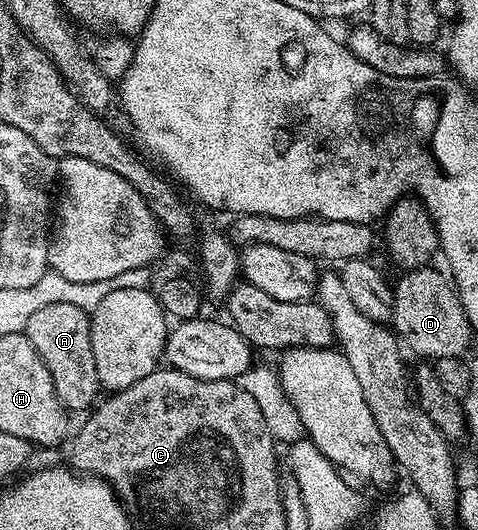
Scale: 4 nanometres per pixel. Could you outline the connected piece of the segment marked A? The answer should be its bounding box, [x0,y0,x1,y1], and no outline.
[23,303,102,413]

